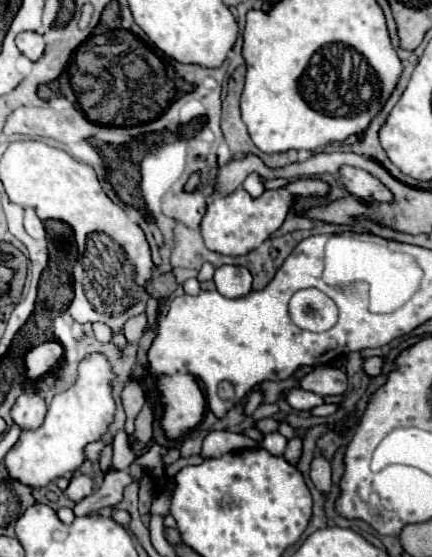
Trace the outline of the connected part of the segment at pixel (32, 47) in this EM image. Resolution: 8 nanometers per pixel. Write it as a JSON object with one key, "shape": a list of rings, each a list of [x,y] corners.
{"shape":[[[20,33],[18,37],[16,37],[16,45],[18,45],[18,49],[30,59],[30,61],[38,61],[40,57],[42,57],[42,53],[44,53],[44,47],[46,47],[46,43],[44,43],[44,37],[42,35],[38,35],[38,33]]]}

